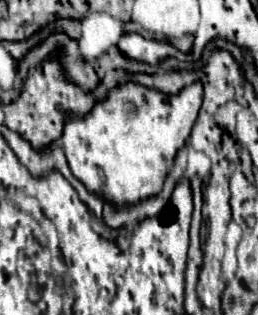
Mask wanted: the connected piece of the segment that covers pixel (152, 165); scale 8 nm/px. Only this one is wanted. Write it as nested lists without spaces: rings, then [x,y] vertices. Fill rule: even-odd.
[[[193,82],[191,86],[185,86],[177,96],[167,96],[135,84],[125,84],[111,90],[107,100],[103,104],[97,104],[91,110],[91,116],[85,116],[83,120],[71,116],[71,120],[67,120],[65,124],[61,144],[73,176],[79,178],[89,192],[101,196],[105,202],[117,208],[125,208],[145,198],[157,196],[163,190],[163,182],[167,178],[169,168],[175,162],[175,154],[185,146],[191,134],[191,128],[201,108],[201,98],[203,98],[201,82]],[[129,104],[135,104],[137,110],[135,112],[127,110]]]

